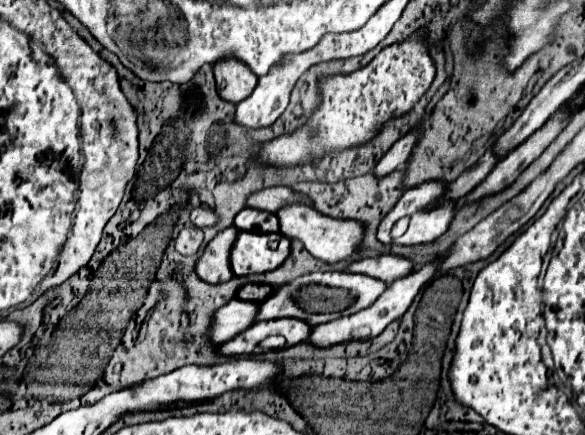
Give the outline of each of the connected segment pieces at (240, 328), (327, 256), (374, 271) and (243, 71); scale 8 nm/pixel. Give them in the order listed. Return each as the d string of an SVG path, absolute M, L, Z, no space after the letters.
M230 300L230 304L222 306L214 314L214 328L212 328L212 340L216 344L222 344L224 340L230 340L232 336L248 330L256 322L256 302L250 300Z
M292 204L284 206L282 210L276 212L280 220L280 232L292 240L300 240L304 248L318 260L336 264L342 260L348 260L356 248L360 248L360 236L364 236L364 224L360 220L336 220L332 216L324 216L322 212L318 214L316 208L306 206L306 204Z
M384 254L384 256L376 256L376 258L356 260L346 270L348 272L364 272L368 276L374 276L378 280L392 284L394 280L408 276L414 270L414 264L412 264L412 260L408 260L400 254Z
M220 60L220 64L214 64L214 76L220 96L234 104L244 100L258 82L258 76L240 64L240 60Z

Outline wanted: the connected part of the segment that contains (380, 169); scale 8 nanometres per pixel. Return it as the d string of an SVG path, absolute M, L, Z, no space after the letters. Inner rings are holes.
M402 136L386 154L384 158L376 164L374 174L376 176L386 176L388 172L394 172L396 168L400 168L408 156L412 154L412 144L416 144L416 136Z

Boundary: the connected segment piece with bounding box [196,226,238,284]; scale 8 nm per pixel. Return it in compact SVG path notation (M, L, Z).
M230 226L214 236L214 240L206 246L204 254L196 262L196 272L204 282L218 284L234 278L232 266L228 264L228 250L232 250L232 240L236 240L238 228Z

